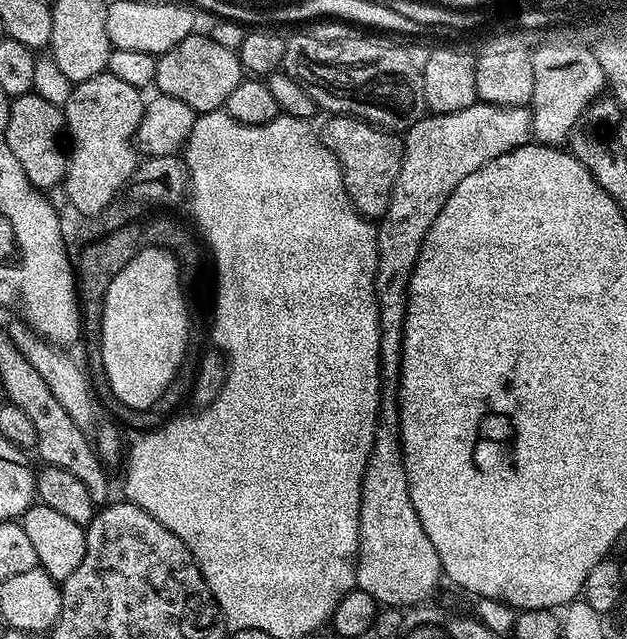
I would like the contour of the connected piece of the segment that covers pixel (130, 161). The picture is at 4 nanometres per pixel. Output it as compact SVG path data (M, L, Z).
M107 70L99 72L94 78L86 78L86 82L75 85L69 100L62 107L66 136L72 139L72 149L67 149L68 169L64 175L62 191L68 195L72 208L84 216L96 216L104 212L112 204L116 191L131 181L138 163L138 152L134 147L134 137L142 122L142 114L146 103L141 89L130 86L114 78Z

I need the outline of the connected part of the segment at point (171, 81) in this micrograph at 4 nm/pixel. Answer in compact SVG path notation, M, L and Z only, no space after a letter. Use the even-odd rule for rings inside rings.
M193 34L182 38L182 42L169 52L159 53L154 88L159 95L178 98L178 102L186 102L186 106L193 108L197 114L203 114L223 109L226 98L230 98L234 86L238 86L245 76L236 52L214 42L211 34Z

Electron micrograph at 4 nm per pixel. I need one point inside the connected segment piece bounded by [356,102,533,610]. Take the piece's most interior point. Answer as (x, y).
(397, 565)

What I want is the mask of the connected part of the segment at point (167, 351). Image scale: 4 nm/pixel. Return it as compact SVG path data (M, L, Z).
M149 246L140 249L138 254L134 254L134 258L130 258L130 262L126 262L126 266L122 266L122 270L118 270L118 274L114 274L114 282L110 282L110 290L106 290L104 309L102 310L102 362L100 366L102 375L106 381L107 391L112 391L113 401L116 404L124 404L126 407L133 408L134 410L153 408L158 402L160 395L171 386L172 381L176 379L178 373L181 371L180 363L183 362L184 351L188 348L188 304L184 301L183 290L185 291L182 287L180 262L164 246Z

